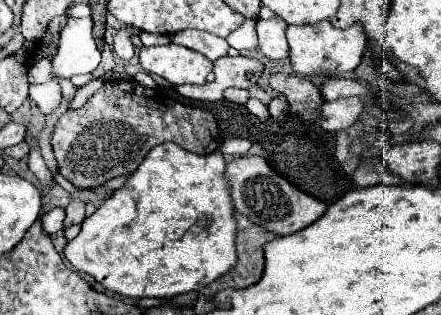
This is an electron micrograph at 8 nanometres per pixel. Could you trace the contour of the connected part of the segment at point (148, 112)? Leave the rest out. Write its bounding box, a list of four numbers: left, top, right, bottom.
[52,80,220,190]

